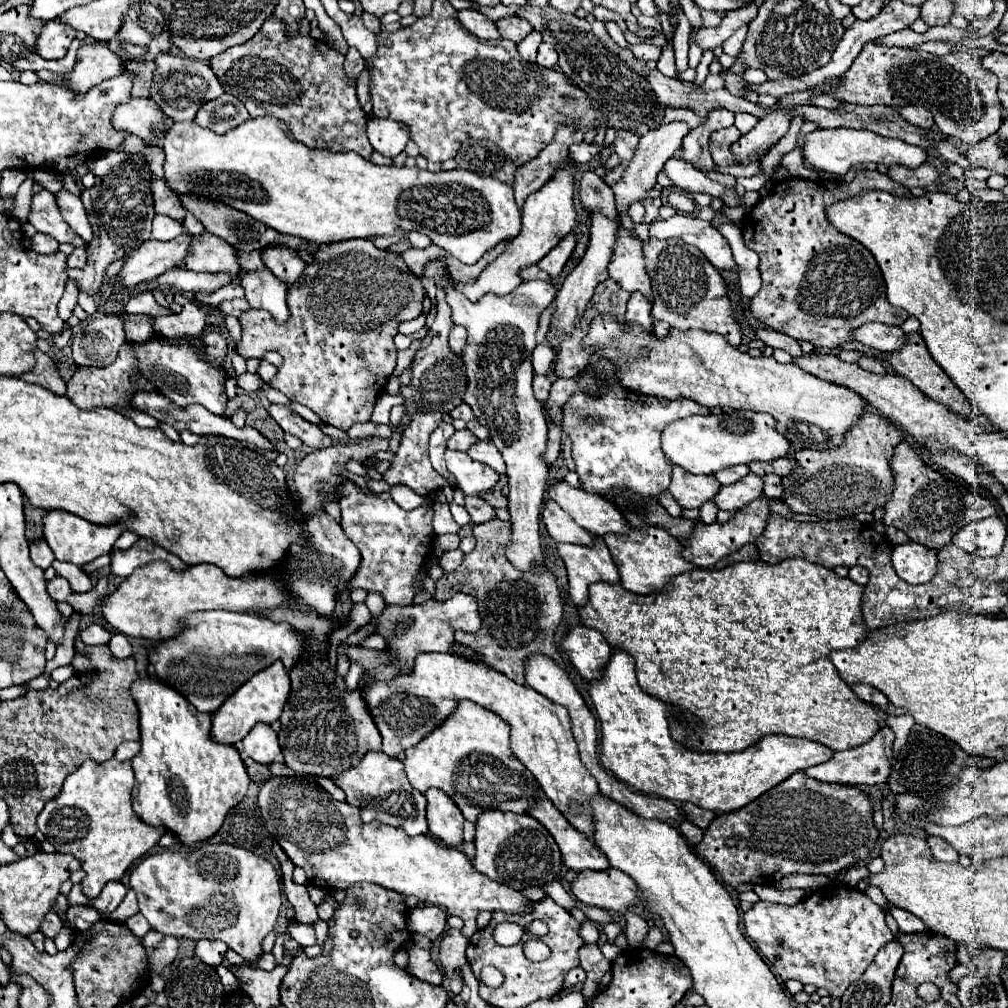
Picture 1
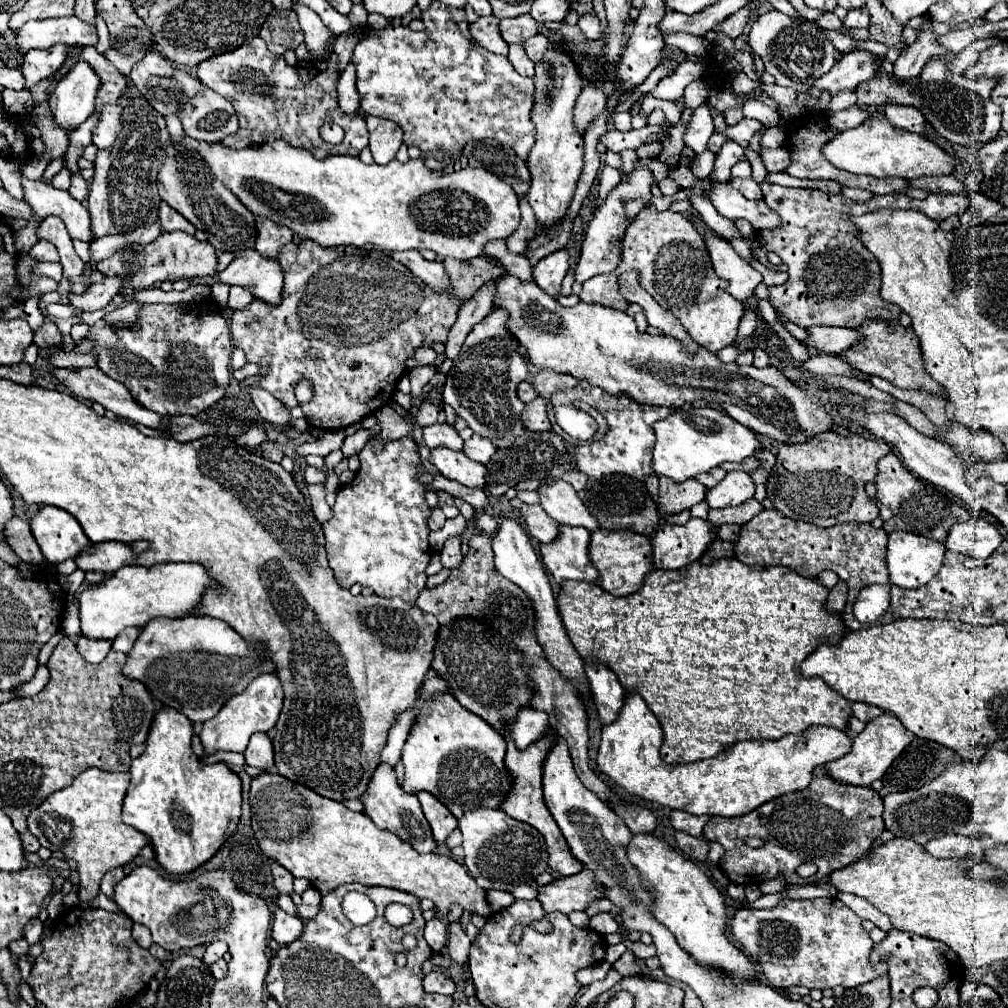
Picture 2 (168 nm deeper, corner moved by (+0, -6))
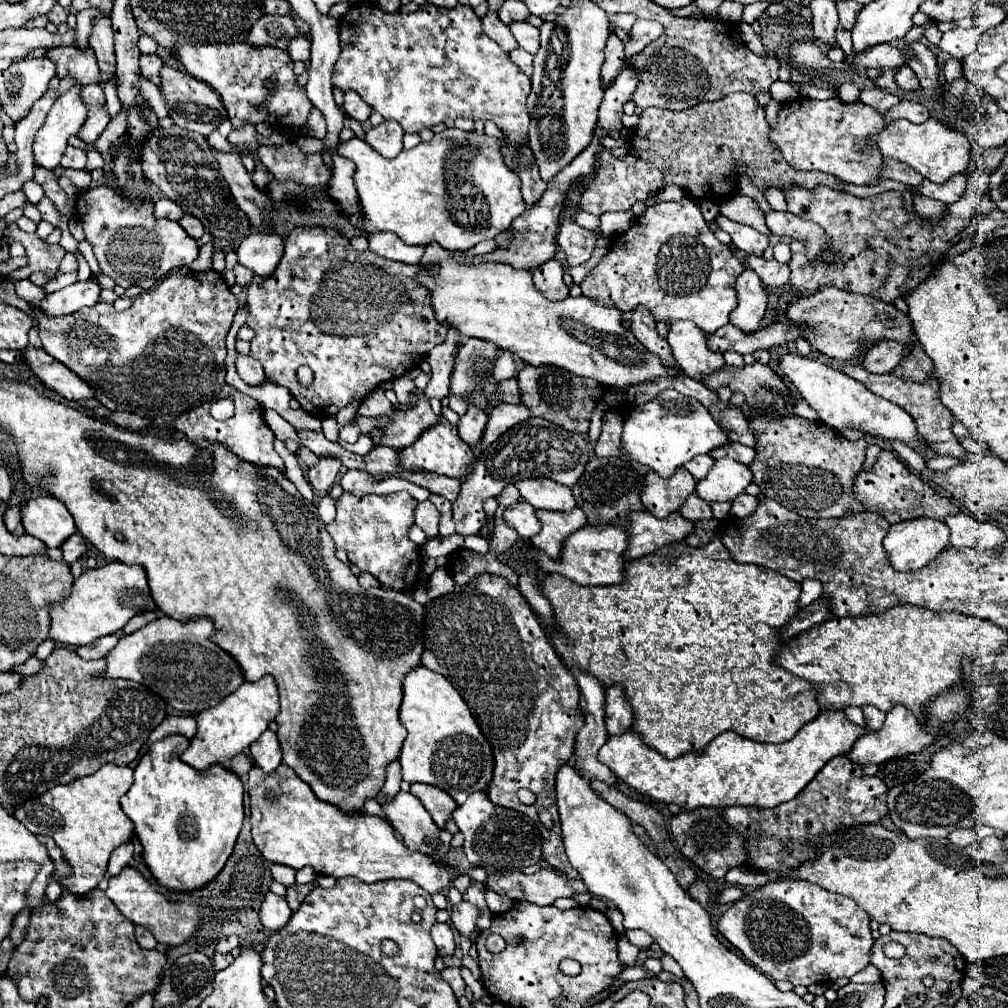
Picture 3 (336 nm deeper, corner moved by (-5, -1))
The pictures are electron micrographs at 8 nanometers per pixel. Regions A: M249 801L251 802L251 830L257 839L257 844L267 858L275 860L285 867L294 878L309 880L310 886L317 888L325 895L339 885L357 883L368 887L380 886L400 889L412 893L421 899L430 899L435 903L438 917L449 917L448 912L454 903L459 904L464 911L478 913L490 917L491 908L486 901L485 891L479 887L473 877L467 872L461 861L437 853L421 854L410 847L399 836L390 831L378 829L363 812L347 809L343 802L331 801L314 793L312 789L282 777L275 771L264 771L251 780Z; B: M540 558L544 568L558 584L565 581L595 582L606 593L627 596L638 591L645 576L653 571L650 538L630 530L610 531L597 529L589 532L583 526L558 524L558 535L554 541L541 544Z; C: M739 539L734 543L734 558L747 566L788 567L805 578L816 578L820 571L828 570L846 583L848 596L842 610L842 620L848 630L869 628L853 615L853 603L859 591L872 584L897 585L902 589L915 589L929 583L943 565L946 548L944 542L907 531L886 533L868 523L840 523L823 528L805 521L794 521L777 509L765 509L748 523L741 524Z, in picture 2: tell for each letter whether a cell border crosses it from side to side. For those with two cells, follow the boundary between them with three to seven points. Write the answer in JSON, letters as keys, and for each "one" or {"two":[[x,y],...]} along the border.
{"A":"one","B":{"two":[[590,532],[587,547],[588,559],[597,571],[597,577],[594,581]]},"C":{"two":[[888,534],[884,557],[888,583]]}}

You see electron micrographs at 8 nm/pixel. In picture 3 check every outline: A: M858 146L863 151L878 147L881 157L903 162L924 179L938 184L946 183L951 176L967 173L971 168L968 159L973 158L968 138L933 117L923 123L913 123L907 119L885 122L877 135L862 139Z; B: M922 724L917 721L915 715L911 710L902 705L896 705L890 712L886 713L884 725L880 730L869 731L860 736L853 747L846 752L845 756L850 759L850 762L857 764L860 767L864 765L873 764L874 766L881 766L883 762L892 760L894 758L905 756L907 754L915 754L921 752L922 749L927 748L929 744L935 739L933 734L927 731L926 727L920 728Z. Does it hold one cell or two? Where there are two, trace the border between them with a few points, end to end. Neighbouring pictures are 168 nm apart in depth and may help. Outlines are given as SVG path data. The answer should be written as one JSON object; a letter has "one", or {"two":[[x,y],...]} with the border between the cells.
{"A":"one","B":"one"}

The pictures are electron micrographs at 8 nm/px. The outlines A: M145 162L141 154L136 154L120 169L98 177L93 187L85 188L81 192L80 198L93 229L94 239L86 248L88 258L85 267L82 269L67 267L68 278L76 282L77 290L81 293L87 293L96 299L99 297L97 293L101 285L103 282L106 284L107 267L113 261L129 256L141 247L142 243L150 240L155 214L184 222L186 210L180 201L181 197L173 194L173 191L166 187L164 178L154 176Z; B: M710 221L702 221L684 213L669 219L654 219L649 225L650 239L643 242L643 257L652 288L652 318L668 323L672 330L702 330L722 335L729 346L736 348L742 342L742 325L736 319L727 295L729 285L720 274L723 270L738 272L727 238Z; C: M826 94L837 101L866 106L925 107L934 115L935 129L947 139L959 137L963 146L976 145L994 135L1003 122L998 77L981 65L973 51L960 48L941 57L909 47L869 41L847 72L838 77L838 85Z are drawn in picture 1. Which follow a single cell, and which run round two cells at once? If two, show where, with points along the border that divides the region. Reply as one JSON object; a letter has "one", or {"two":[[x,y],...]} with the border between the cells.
{"A":{"two":[[153,175],[149,179],[149,189],[156,213]]},"B":{"two":[[650,238],[680,238],[694,246],[720,271]]},"C":"one"}

